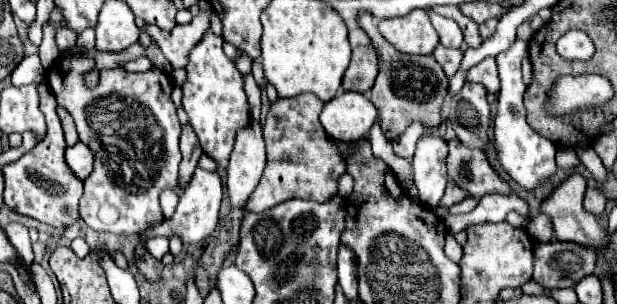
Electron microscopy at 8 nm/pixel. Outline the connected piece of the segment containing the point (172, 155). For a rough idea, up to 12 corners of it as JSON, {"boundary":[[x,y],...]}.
{"boundary":[[63,52],[57,104],[95,156],[79,214],[141,234],[177,190],[179,120],[165,72],[101,72]]}

